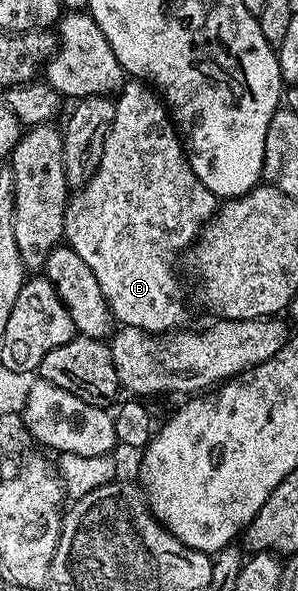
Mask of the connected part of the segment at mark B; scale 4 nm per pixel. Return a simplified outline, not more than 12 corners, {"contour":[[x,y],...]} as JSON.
{"contour":[[127,82],[64,240],[119,325],[186,320],[174,259],[219,207]]}

